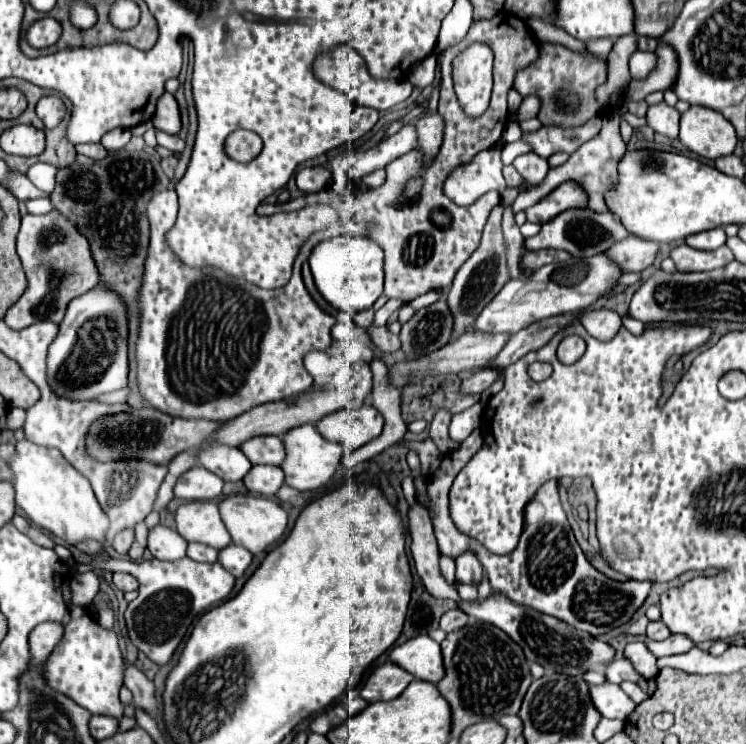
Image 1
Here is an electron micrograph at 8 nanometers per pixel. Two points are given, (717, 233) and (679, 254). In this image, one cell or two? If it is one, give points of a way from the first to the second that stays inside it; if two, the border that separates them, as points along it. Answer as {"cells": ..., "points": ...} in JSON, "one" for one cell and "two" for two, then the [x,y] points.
{"cells":"two","points":[[684,243],[687,244],[687,246],[694,248],[695,250],[708,251],[716,250],[717,248],[726,245]]}

